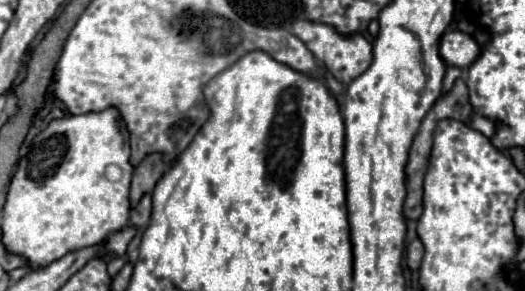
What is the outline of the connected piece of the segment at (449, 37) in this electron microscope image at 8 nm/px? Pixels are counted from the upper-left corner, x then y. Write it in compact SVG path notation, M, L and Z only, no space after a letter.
M447 31L439 41L439 55L447 65L453 67L469 67L481 53L477 41L461 31Z

